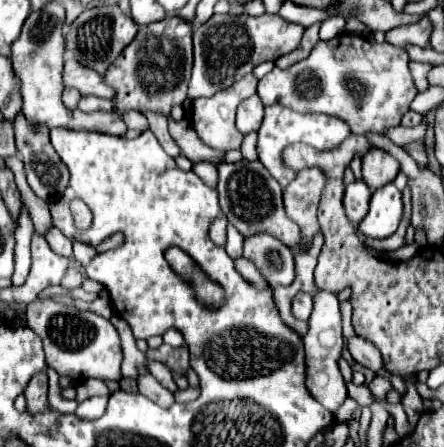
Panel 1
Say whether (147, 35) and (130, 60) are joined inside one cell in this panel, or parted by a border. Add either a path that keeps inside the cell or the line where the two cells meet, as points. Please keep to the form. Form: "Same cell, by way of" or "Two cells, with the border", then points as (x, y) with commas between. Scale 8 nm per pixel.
Same cell, by way of (131, 56)

